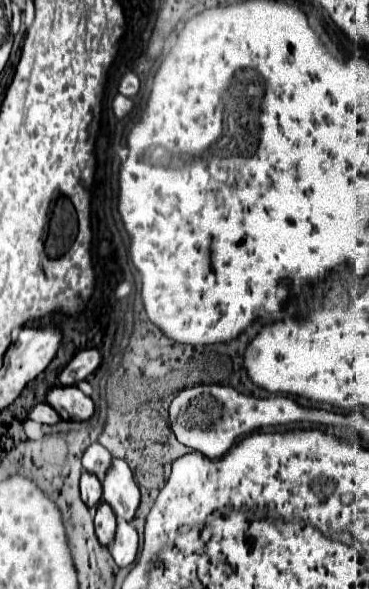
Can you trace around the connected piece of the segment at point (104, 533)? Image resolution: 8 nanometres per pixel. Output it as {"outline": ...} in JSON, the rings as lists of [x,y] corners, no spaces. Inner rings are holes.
{"outline":[[[101,501],[97,507],[95,531],[97,531],[101,545],[109,545],[115,535],[115,513],[113,513],[113,509],[109,509],[109,505],[105,505],[105,501]]]}

